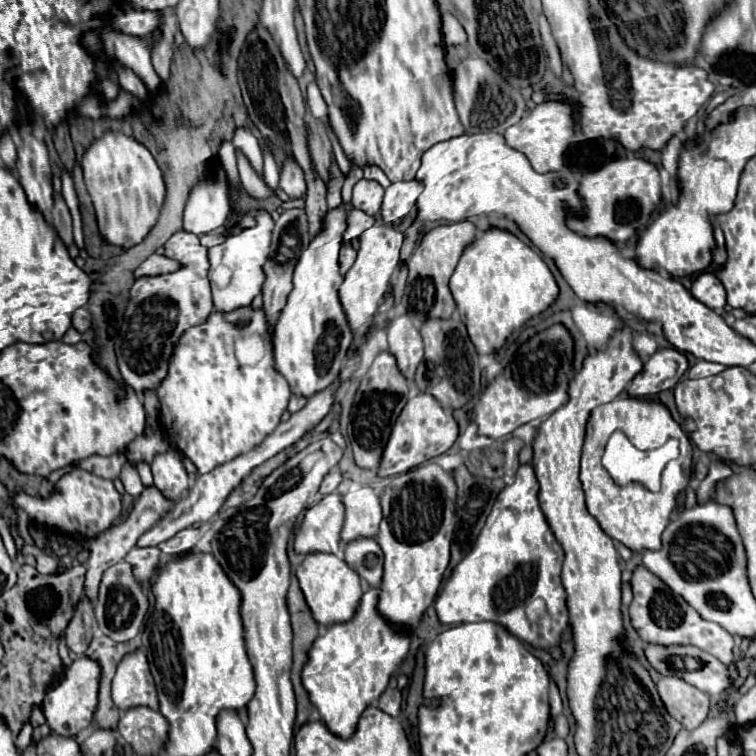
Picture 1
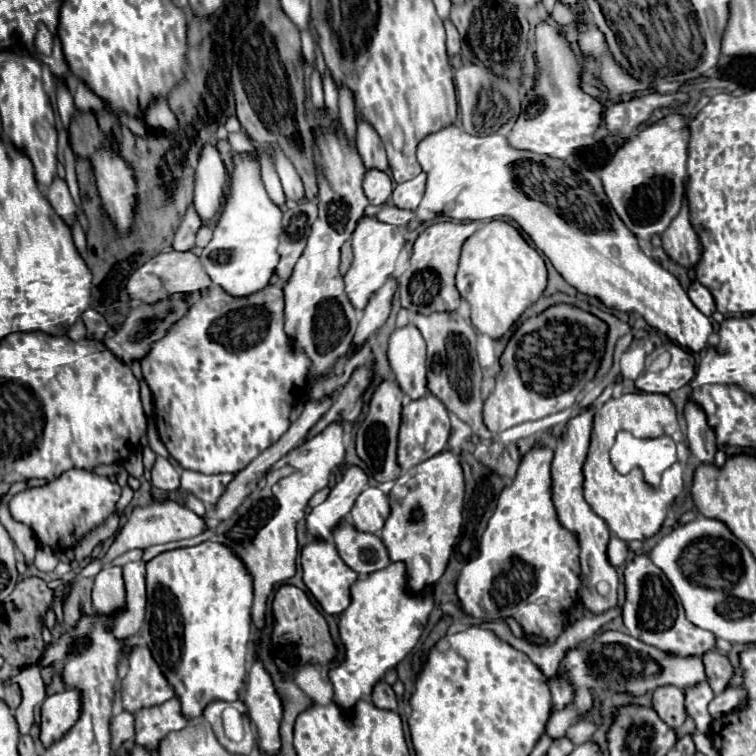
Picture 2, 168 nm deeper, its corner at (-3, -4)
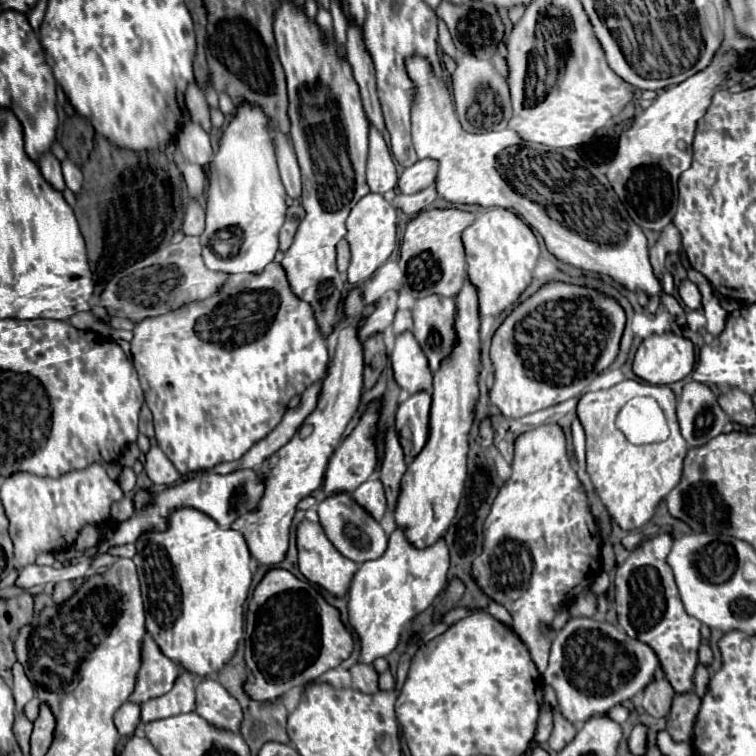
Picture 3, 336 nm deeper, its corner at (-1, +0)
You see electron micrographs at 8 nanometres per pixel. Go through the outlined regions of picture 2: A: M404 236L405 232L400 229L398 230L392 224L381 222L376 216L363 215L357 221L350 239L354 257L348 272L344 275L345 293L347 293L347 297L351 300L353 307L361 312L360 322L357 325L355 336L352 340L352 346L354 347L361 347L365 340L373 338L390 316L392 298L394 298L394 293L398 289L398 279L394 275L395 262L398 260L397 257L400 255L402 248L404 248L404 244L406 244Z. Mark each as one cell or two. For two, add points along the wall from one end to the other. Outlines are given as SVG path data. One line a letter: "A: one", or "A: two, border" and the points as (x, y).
A: two, border (393, 275), (368, 300), (362, 311)

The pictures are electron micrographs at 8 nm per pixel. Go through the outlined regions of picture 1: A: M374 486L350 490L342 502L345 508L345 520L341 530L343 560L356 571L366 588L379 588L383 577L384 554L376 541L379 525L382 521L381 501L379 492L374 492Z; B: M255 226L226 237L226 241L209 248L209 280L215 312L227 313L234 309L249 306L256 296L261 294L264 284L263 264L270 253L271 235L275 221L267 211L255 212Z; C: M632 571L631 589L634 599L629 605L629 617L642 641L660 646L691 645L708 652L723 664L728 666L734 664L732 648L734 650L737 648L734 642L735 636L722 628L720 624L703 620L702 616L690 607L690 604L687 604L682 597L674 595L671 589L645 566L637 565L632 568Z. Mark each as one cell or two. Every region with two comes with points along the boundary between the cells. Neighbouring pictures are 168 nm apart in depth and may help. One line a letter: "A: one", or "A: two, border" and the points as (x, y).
A: two, border (375, 539), (373, 537), (358, 537), (342, 546)
B: one
C: one

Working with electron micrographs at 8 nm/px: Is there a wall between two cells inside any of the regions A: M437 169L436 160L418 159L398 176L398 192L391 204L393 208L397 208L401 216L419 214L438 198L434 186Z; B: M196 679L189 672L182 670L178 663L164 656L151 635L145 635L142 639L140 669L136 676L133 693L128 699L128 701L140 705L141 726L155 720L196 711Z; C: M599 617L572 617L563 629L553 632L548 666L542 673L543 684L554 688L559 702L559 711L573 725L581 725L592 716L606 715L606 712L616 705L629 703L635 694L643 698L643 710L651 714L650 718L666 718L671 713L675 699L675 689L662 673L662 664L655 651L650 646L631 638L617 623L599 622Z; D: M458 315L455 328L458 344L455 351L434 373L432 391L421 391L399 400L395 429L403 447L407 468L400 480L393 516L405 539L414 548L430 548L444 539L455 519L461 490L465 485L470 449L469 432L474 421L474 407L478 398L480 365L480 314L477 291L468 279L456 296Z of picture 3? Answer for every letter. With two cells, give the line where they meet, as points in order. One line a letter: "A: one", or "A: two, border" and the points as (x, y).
A: two, border (433, 185), (428, 185), (415, 193), (398, 192)
B: two, border (183, 670), (168, 691), (148, 699), (140, 705)
C: two, border (661, 673), (659, 672), (650, 681), (640, 693), (640, 696)
D: two, border (431, 392), (429, 438), (422, 450), (408, 465)

